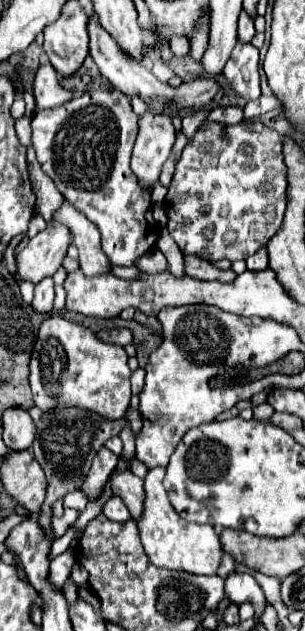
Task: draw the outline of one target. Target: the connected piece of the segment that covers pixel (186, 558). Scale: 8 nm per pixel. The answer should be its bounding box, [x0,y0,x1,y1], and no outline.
[136,467,224,575]

